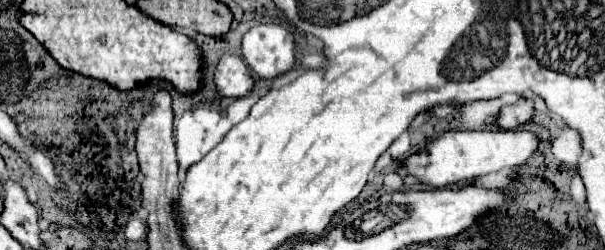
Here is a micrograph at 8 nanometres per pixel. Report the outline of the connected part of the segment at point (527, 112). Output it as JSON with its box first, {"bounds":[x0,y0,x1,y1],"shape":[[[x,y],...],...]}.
{"bounds":[496,98,534,130],"shape":[[[520,98],[514,104],[506,104],[500,108],[496,124],[500,130],[514,130],[526,122],[530,122],[534,112],[534,102],[528,98]]]}

